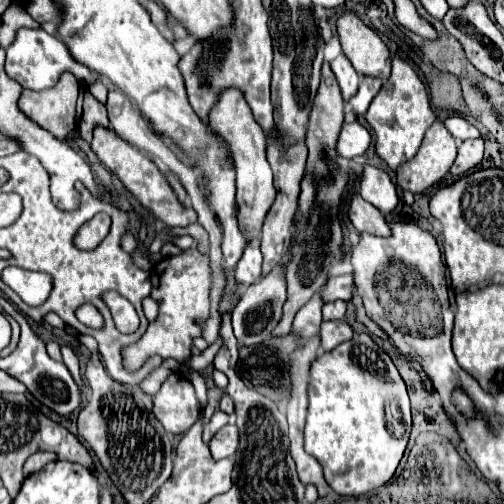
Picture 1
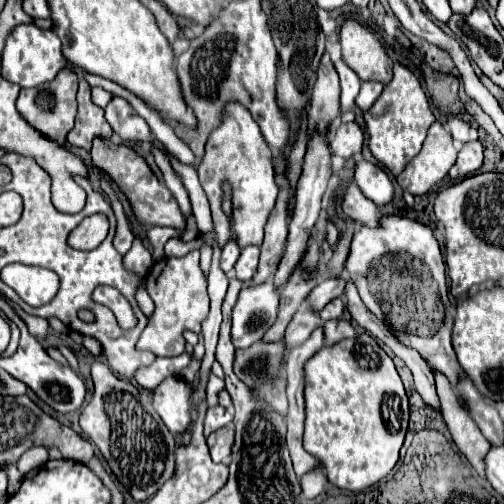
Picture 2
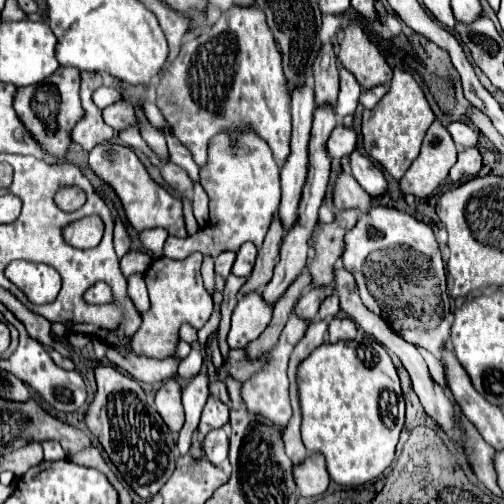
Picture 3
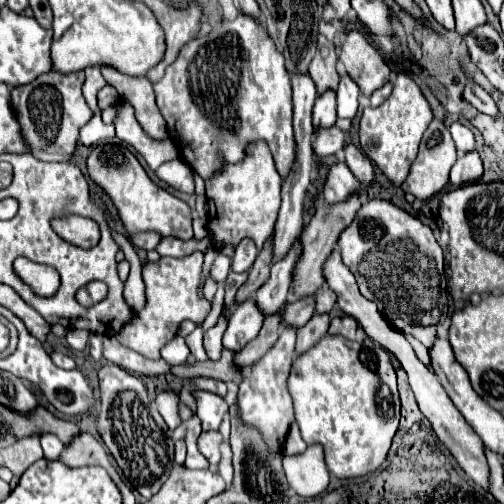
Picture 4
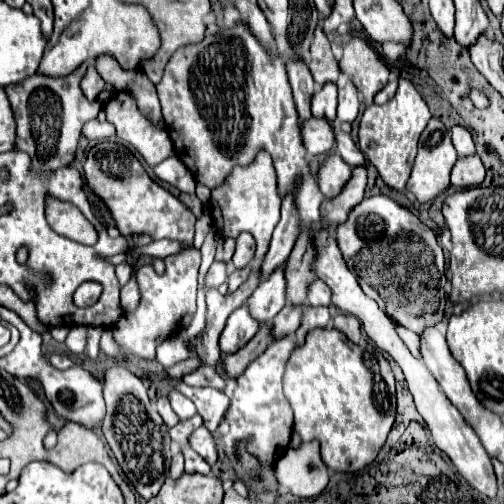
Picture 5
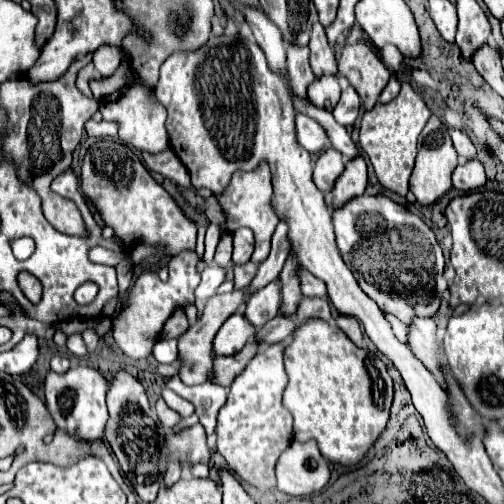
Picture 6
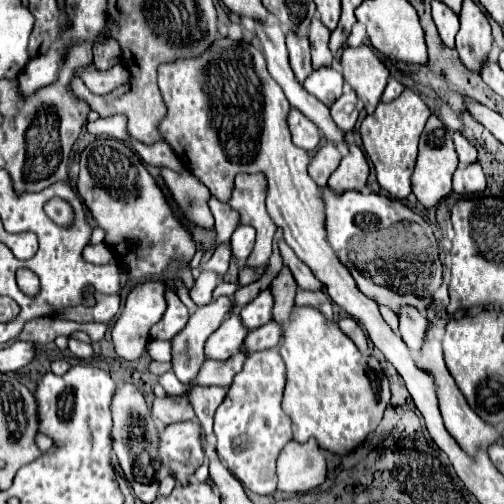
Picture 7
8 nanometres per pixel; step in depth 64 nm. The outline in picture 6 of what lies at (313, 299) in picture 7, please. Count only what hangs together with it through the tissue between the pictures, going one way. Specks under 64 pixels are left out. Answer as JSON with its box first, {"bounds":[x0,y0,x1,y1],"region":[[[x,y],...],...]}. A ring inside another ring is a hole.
{"bounds":[296,298,330,324],"region":[[[302,298],[300,306],[298,306],[298,312],[296,312],[296,322],[298,324],[306,324],[308,320],[314,320],[314,318],[320,318],[320,320],[330,320],[330,304],[326,298]]]}

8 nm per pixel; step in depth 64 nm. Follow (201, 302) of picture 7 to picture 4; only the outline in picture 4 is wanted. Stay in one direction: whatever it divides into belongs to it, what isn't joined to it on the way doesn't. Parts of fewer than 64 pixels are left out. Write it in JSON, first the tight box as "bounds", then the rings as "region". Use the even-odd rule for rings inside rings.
{"bounds":[210,254,230,282],"region":[[[218,254],[216,256],[216,260],[214,260],[214,264],[212,264],[212,268],[210,268],[210,274],[212,274],[212,278],[216,280],[216,282],[224,282],[226,280],[226,276],[228,276],[228,272],[230,272],[230,258],[228,256],[224,256],[224,254]]]}

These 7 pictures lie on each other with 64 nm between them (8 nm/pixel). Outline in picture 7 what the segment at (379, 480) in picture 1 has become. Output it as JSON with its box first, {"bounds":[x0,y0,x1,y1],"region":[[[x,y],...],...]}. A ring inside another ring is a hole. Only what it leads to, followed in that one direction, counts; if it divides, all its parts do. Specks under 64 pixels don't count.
{"bounds":[280,308,391,456],"region":[[[294,308],[294,318],[284,326],[284,342],[280,346],[280,354],[286,364],[286,388],[282,408],[292,418],[294,438],[298,442],[316,438],[322,450],[328,450],[338,456],[352,454],[358,446],[364,444],[366,436],[378,428],[382,422],[384,410],[391,399],[390,380],[386,376],[378,376],[378,392],[372,386],[372,368],[368,358],[356,348],[356,344],[338,328],[336,322],[326,320],[316,308]]]}

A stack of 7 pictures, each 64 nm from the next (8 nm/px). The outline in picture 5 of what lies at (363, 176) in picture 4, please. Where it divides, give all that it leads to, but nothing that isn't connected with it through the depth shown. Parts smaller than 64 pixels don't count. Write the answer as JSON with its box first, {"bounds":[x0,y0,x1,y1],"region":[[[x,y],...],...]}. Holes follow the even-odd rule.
{"bounds":[334,128,366,168],"region":[[[334,128],[336,132],[336,150],[338,154],[344,158],[344,162],[352,168],[358,168],[358,166],[366,166],[366,160],[364,160],[364,154],[358,150],[358,146],[352,142],[350,134],[342,132],[340,128]]]}

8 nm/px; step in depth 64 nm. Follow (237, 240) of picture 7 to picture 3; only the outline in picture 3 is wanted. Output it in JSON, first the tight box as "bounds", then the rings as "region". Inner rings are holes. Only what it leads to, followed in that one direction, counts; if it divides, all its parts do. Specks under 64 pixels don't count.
{"bounds":[232,242,256,278],"region":[[[246,242],[240,250],[238,250],[238,256],[236,256],[236,262],[234,262],[234,268],[232,268],[232,274],[236,276],[242,276],[242,278],[248,278],[252,274],[252,268],[254,268],[254,262],[256,262],[256,246],[252,242]]]}

